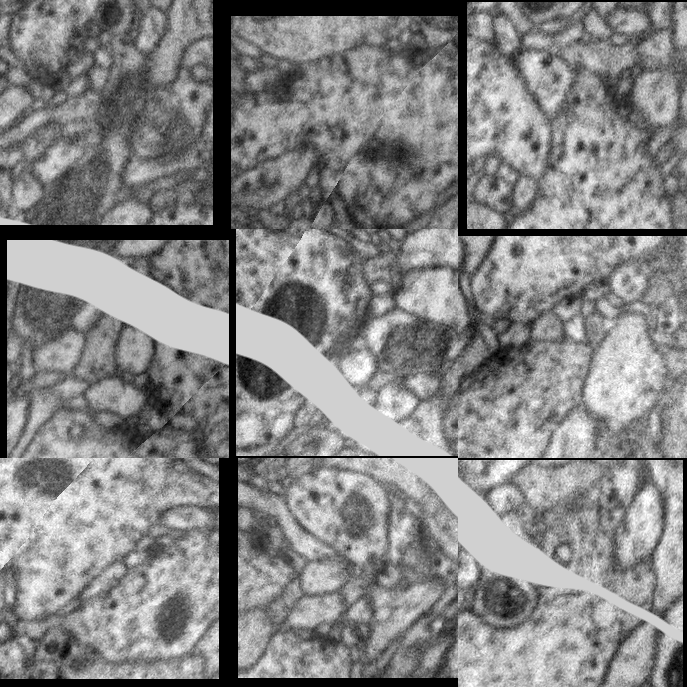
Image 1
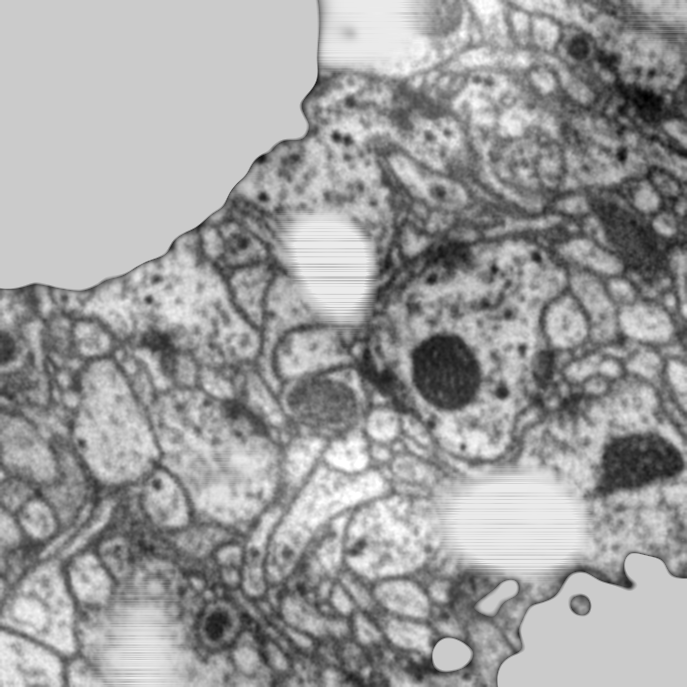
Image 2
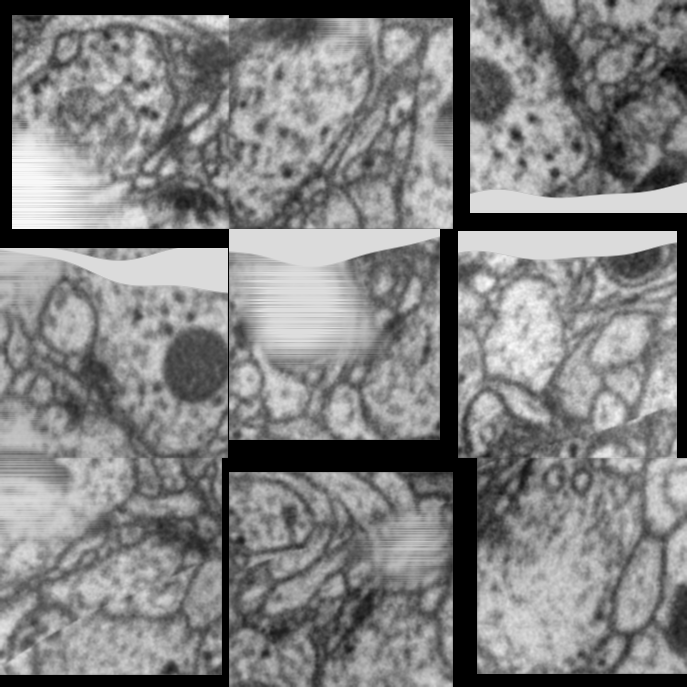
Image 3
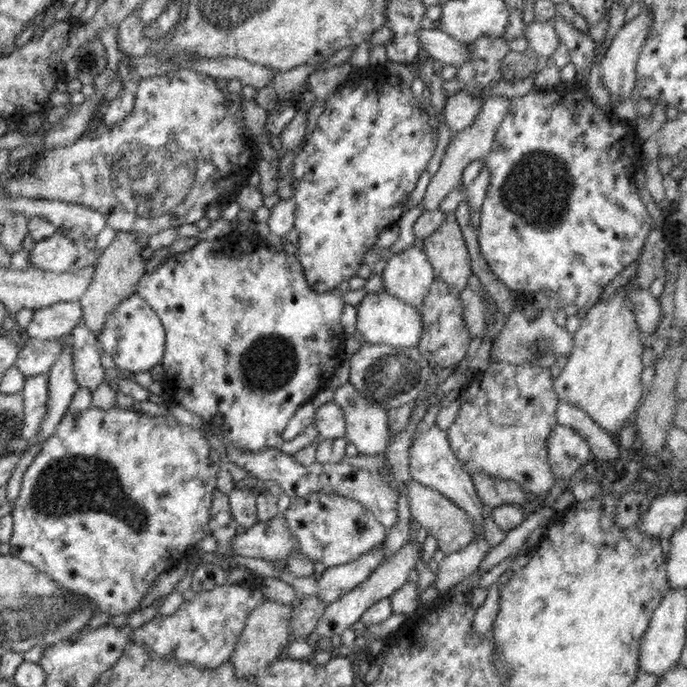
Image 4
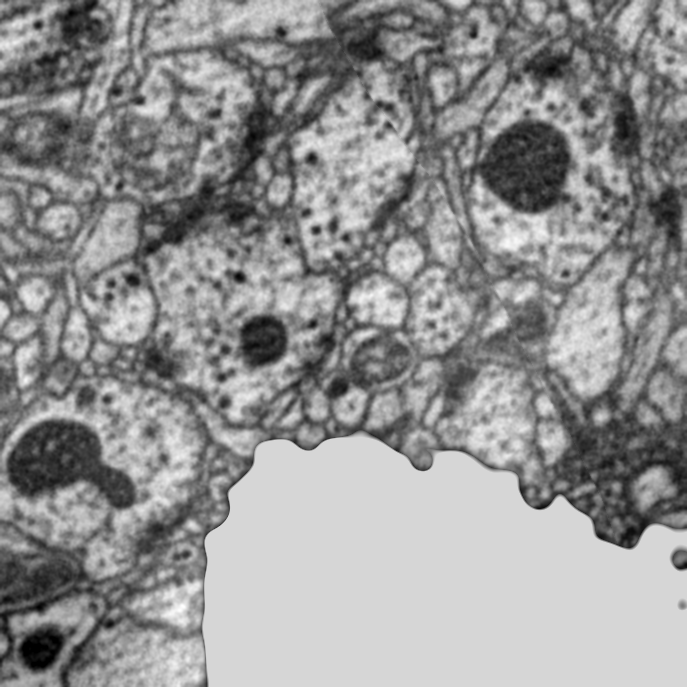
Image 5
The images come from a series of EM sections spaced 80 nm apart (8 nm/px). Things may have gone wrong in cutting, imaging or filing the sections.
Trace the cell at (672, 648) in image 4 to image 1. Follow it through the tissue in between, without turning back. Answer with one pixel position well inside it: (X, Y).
(632, 663)

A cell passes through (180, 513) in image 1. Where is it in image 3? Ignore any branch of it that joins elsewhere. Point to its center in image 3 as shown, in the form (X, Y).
(186, 506)

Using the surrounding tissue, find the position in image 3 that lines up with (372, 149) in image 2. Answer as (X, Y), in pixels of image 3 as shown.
(233, 99)

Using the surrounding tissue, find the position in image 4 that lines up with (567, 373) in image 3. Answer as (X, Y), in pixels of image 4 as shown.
(644, 416)

